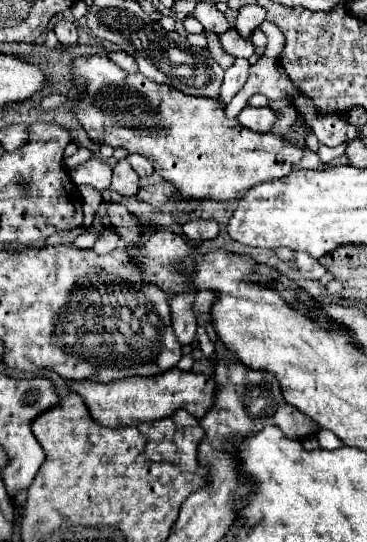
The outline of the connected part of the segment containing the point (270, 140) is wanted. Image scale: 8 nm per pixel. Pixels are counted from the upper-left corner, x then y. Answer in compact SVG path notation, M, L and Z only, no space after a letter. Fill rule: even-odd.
M78 56L72 60L70 70L72 82L82 88L80 100L72 112L86 130L88 138L96 144L110 144L112 148L126 148L130 154L136 152L146 156L154 164L154 170L164 180L174 182L180 194L186 198L232 202L238 194L250 190L254 184L284 178L294 170L318 170L324 166L318 154L310 152L308 148L294 148L292 144L286 144L282 136L248 132L248 128L242 128L236 118L226 118L224 108L216 100L188 96L172 86L148 80L140 72L128 74L106 56Z

